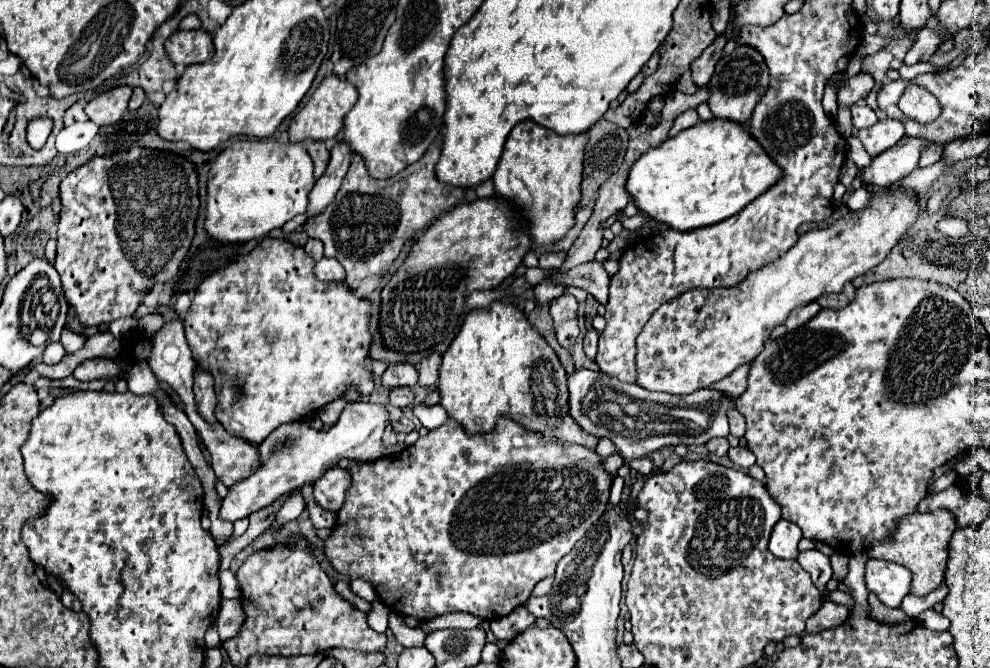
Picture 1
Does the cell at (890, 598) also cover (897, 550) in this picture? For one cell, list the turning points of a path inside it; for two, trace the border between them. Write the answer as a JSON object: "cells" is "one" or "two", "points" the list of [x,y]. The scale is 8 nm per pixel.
{"cells":"two","points":[[870,558],[894,562],[895,564],[900,564],[901,566],[908,568],[911,571],[912,576],[910,593]]}

